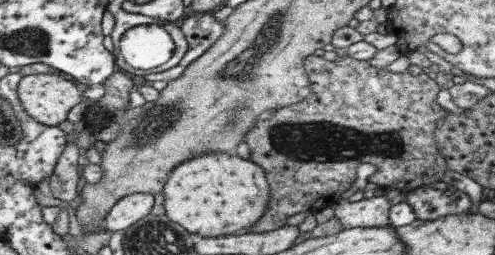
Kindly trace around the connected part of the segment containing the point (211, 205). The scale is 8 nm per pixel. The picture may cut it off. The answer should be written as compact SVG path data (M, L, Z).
M213 153L197 157L175 168L164 187L164 209L168 217L191 234L202 237L239 235L237 231L249 231L258 225L271 204L270 180L265 171L250 160L227 153Z

